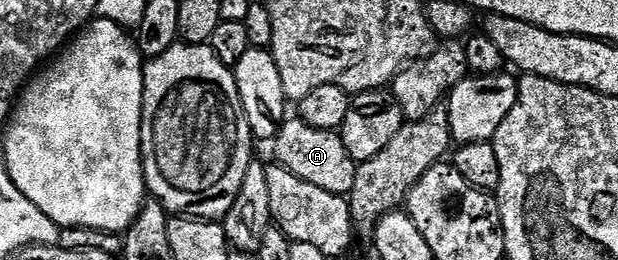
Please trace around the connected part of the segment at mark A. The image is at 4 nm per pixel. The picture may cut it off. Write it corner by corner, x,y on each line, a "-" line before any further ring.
290,118
279,127
272,145
275,154
278,155
277,163
296,174
296,178
312,182
312,186
320,186
320,190
328,190
337,196
346,196
352,190
353,180
357,176
356,161
348,154
337,131
314,128
302,118

